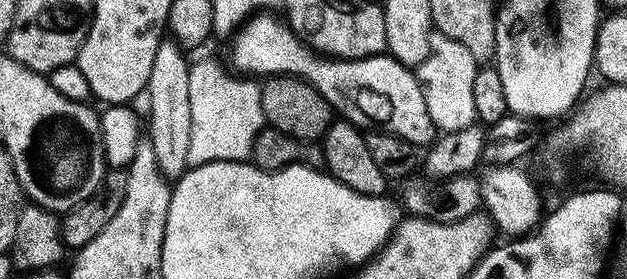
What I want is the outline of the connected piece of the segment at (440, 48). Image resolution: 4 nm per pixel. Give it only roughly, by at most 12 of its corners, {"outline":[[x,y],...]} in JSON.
{"outline":[[436,32],[416,67],[438,131],[478,121],[479,63]]}

